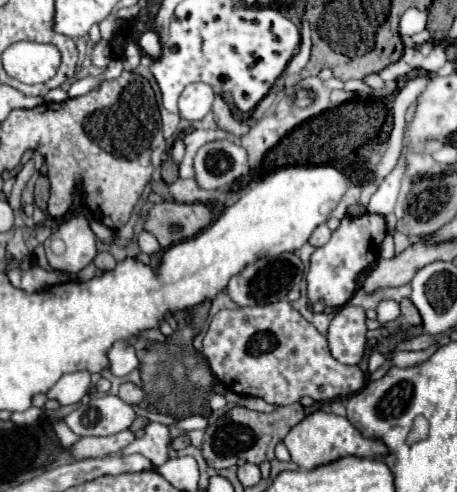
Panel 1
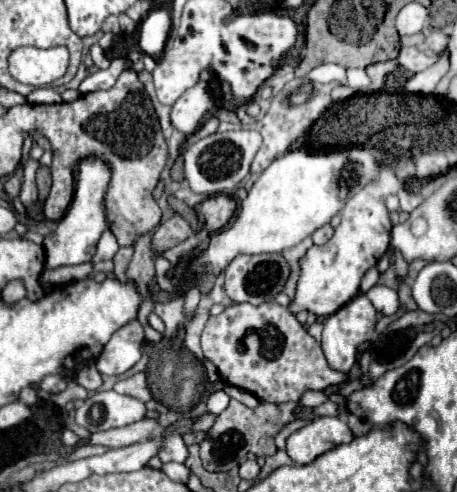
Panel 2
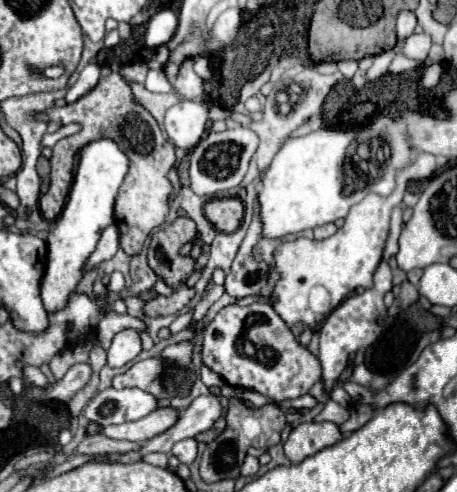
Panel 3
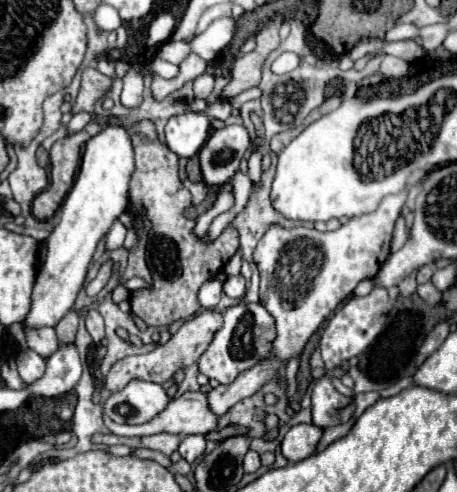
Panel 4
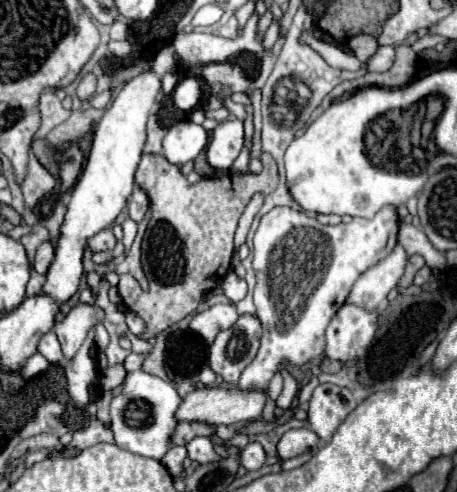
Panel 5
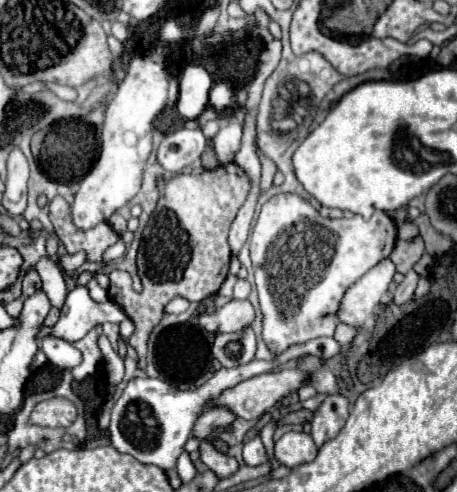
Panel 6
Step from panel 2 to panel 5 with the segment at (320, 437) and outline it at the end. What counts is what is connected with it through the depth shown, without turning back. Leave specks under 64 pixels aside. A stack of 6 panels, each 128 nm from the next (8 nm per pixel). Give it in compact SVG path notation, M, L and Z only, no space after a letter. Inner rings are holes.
M298 428L298 430L288 430L280 438L276 450L282 460L288 460L288 458L300 456L300 454L306 454L306 452L318 448L318 444L320 444L320 440L310 428Z

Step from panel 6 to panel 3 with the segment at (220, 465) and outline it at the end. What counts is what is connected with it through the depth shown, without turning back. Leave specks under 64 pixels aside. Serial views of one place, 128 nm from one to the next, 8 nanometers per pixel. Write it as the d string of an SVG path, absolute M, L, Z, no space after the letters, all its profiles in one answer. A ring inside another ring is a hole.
M186 438L186 440L180 440L174 444L172 448L172 454L182 462L182 464L192 464L198 456L198 442L194 438Z

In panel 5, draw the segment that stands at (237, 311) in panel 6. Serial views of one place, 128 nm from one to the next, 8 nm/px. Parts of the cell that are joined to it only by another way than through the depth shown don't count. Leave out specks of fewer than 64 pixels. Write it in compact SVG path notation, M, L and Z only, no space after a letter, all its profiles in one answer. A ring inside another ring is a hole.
M216 304L196 314L192 318L190 330L198 332L208 344L212 344L216 334L228 330L232 324L236 324L236 320L238 320L238 312L234 304Z

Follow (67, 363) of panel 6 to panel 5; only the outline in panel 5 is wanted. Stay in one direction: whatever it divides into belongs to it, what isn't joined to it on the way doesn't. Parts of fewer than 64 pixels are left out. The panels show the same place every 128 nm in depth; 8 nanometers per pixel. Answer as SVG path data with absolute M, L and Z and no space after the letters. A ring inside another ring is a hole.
M46 332L40 340L40 346L38 346L38 352L50 362L50 364L62 364L64 362L64 354L62 354L62 348L60 348L60 342L56 340L56 334L54 332Z

